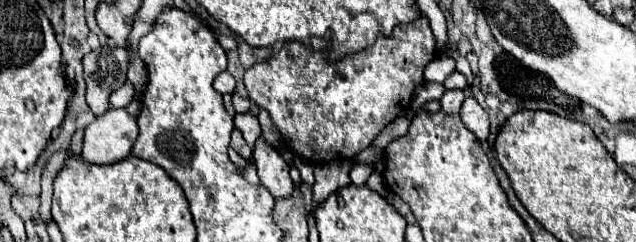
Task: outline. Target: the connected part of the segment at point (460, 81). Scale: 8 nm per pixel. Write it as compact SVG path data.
M455 71L453 75L449 75L449 77L445 79L445 87L447 87L447 89L463 89L463 91L467 91L469 83L467 83L465 75L461 75L461 73Z

